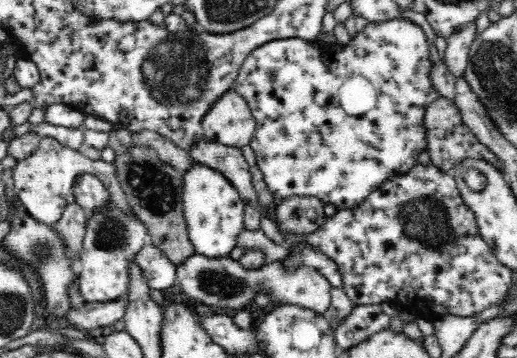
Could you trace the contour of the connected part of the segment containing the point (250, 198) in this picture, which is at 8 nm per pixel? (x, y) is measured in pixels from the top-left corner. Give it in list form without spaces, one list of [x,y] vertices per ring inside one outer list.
[[[205,137],[194,141],[188,153],[195,161],[209,165],[225,174],[242,195],[244,203],[259,205],[257,194],[251,184],[251,171],[241,152],[241,148],[227,146]]]

